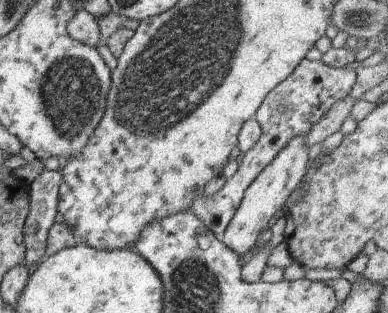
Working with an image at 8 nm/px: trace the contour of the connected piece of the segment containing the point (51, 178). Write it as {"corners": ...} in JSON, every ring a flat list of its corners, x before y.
{"corners":[[36,158,42,164,42,171,27,185,29,193,28,212,22,228,22,242,25,246,24,261,27,267,31,263,45,257,45,242,47,232,53,225,57,213,57,198,59,195,60,173,44,167,44,161]]}

